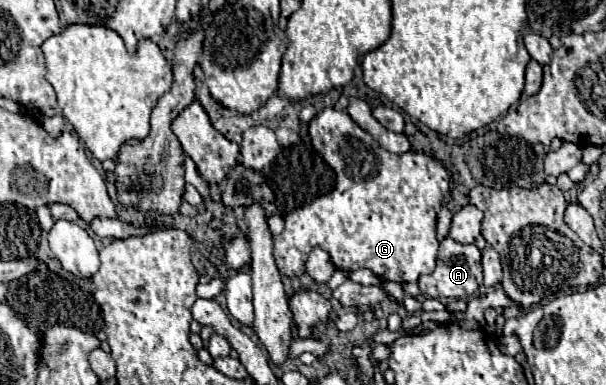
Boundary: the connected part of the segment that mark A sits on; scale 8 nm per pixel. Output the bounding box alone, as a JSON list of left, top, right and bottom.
[419,237,483,299]

